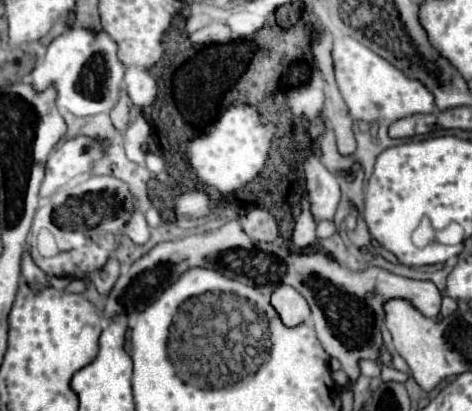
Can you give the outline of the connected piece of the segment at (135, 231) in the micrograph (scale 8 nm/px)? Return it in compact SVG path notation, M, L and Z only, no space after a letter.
M138 209L132 211L132 217L128 219L128 223L124 225L122 231L138 245L142 245L142 243L146 243L150 239L150 227L148 227L148 223L144 219L144 213L140 213Z

